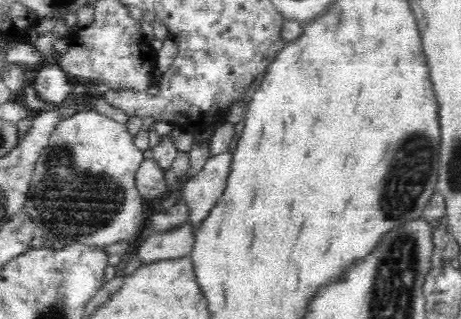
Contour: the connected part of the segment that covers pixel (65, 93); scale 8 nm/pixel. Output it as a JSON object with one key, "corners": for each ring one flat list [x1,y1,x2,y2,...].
{"corners":[[58,64,43,67,30,84,47,107,64,104,72,94,74,82]]}

